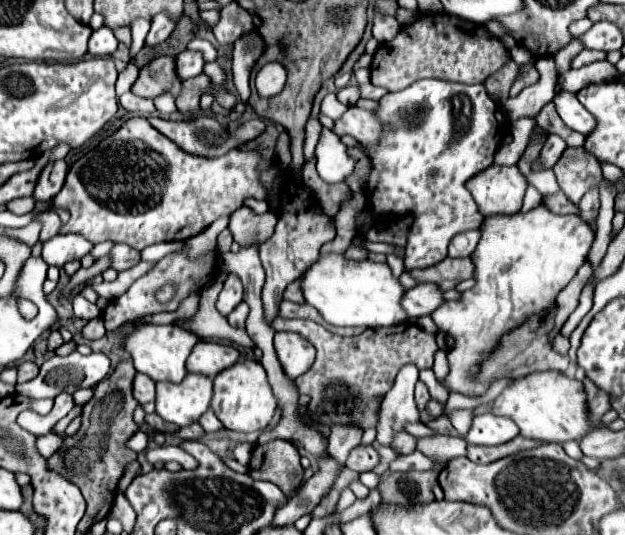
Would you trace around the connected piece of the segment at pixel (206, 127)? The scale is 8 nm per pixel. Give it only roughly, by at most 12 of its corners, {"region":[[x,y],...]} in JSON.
{"region":[[211,116],[193,122],[147,118],[189,154],[221,156],[257,138],[253,118],[229,134]]}

